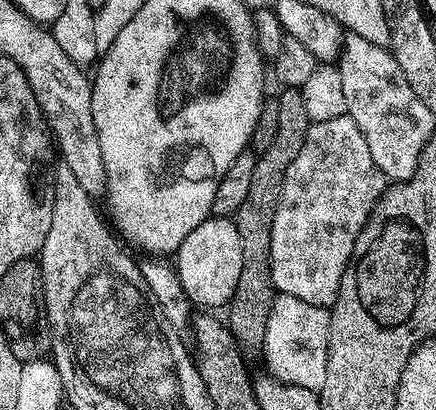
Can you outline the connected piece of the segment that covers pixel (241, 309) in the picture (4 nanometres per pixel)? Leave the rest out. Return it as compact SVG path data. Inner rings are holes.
M286 87L276 97L276 140L272 148L257 154L252 167L252 184L244 203L235 211L233 220L236 231L240 231L240 252L244 254L244 267L240 267L240 283L236 283L234 298L228 306L228 324L239 343L247 346L261 346L268 321L268 311L272 307L276 290L270 274L270 248L272 247L272 219L276 219L276 207L282 198L284 175L292 167L292 159L300 155L304 139L308 139L308 110L304 108L302 90L298 87Z

